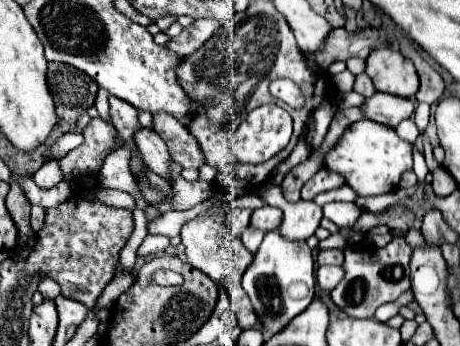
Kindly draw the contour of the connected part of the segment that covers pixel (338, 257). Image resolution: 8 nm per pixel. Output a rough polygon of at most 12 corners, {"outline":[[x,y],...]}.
{"outline":[[340,249],[320,251],[318,265],[342,265],[344,253]]}

